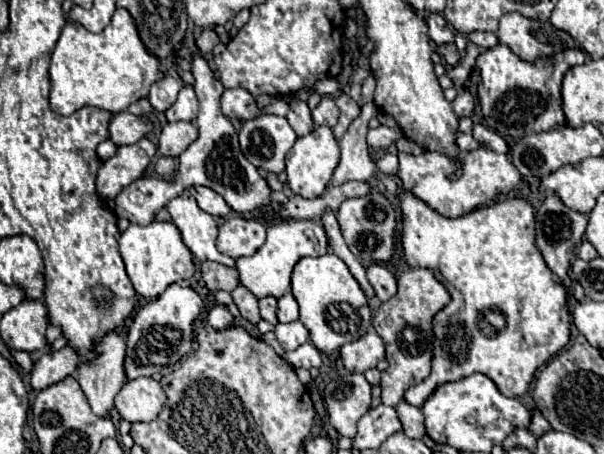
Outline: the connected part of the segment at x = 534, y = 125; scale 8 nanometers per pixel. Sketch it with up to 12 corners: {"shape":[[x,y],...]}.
{"shape":[[586,53],[522,61],[478,55],[490,129],[524,137],[564,125],[562,79]]}

